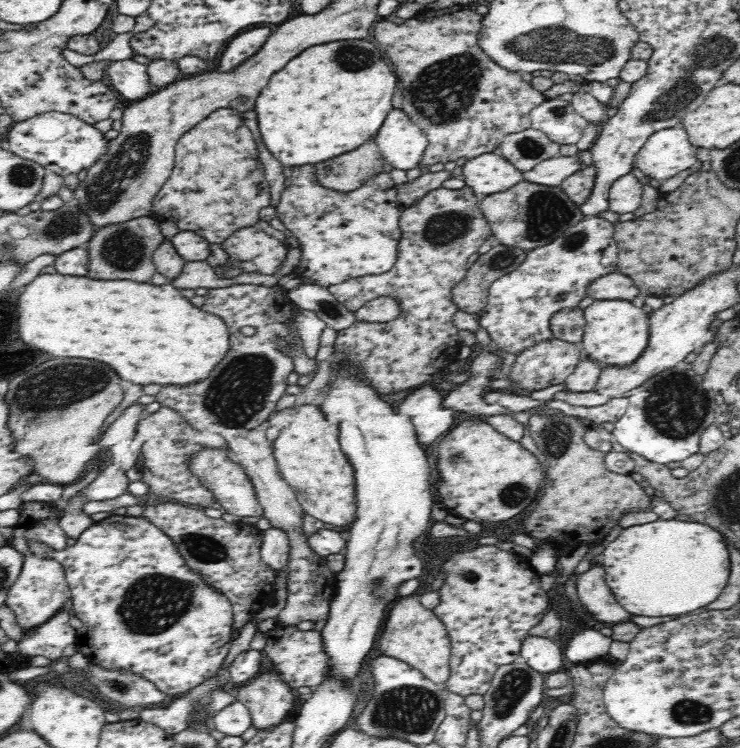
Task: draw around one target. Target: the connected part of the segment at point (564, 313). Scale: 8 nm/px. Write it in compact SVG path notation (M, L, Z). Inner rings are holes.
M579 307L560 309L550 318L549 327L555 339L580 344L585 327L583 310Z

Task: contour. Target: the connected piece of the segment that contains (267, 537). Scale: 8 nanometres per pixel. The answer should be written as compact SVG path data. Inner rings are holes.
M274 526L263 530L260 552L262 559L269 565L272 565L272 568L276 569L276 572L286 568L289 563L290 554L288 531Z

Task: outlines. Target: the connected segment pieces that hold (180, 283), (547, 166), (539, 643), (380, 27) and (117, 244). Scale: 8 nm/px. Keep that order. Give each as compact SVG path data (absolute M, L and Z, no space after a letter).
M186 261L178 276L169 280L169 283L179 291L196 290L197 288L228 288L228 286L232 286L230 277L218 275L207 261Z
M561 154L559 157L549 158L536 164L532 170L523 172L523 177L528 182L560 187L564 180L583 168L578 154L572 156Z
M528 636L522 644L520 659L536 672L554 673L562 668L564 664L562 648L550 638Z
M454 5L441 9L425 7L422 13L396 25L385 18L373 27L371 39L382 48L402 89L402 109L427 136L428 144L420 159L420 168L456 162L459 158L495 151L507 134L522 132L531 127L530 111L545 101L545 96L534 85L524 80L522 71L512 71L496 63L480 47L479 37L484 17L469 5Z
M142 216L121 223L97 227L87 242L90 276L96 276L100 280L148 282L157 270L153 262L154 251L165 239L160 231L159 223L160 220L153 216Z

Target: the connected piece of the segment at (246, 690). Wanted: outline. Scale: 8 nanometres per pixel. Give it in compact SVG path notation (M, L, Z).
M265 660L261 670L237 691L237 700L248 707L252 725L259 730L277 725L296 708L296 690L292 690L269 660Z

